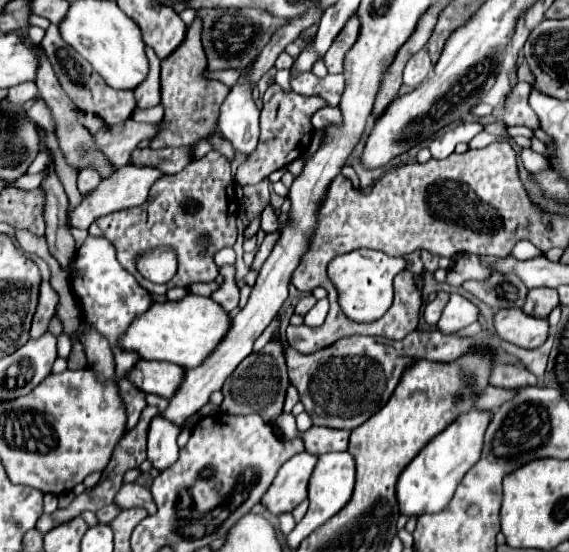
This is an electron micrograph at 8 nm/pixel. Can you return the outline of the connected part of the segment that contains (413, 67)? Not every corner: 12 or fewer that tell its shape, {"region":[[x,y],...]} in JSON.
{"region":[[427,51],[409,59],[403,83],[421,85],[433,69]]}

